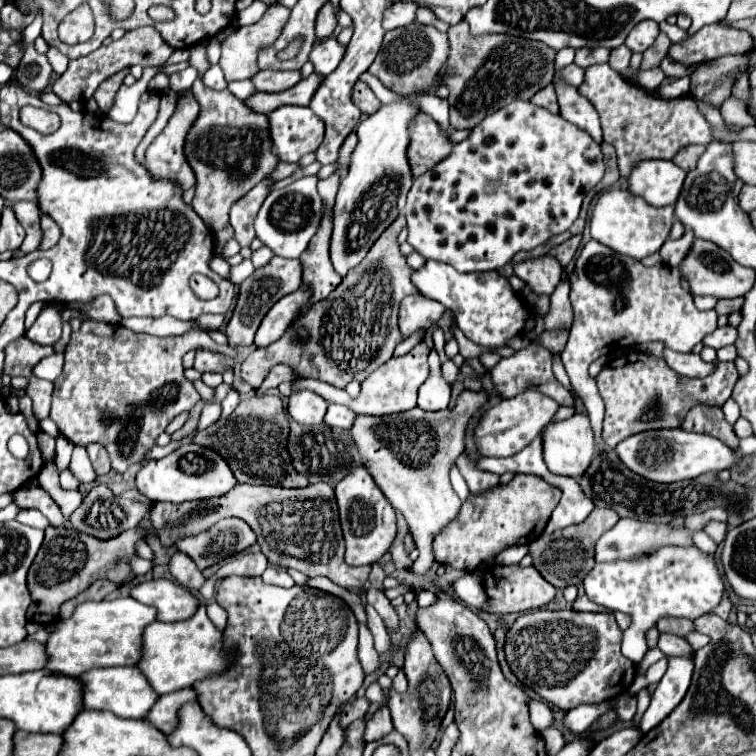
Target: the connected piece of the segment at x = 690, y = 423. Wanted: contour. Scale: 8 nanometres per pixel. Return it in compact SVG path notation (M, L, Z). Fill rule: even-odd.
M696 405L692 407L684 419L682 427L696 433L706 433L712 437L718 437L720 441L728 443L728 447L738 447L738 437L732 431L732 425L724 419L722 407L708 407L708 405Z

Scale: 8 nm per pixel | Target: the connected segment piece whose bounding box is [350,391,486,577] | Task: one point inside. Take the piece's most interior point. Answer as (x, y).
(410, 454)

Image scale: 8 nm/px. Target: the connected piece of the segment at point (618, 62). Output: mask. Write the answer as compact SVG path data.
M620 45L618 49L612 51L608 63L610 63L618 73L622 73L622 71L626 71L626 69L630 67L630 55L632 55L632 51L626 47L626 45Z

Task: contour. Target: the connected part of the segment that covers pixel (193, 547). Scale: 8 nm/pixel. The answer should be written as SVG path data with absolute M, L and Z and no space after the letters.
M238 517L220 519L210 529L176 541L176 547L184 551L188 557L192 557L200 571L252 545L256 545L256 535L250 529L250 525Z

